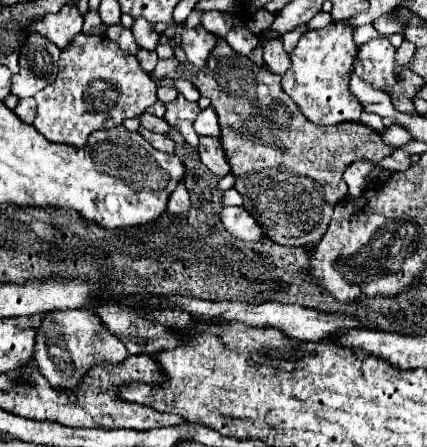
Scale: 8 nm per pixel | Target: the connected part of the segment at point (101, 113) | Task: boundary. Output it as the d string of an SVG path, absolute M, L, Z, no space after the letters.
M78 34L68 46L68 50L62 50L60 54L60 70L52 84L48 84L44 90L40 90L34 98L38 102L34 128L50 142L58 144L70 144L70 146L86 146L88 136L102 128L116 128L126 118L140 116L146 108L150 108L156 102L156 84L150 78L148 72L144 72L138 64L136 56L124 56L122 50L108 38L108 36L88 36Z

